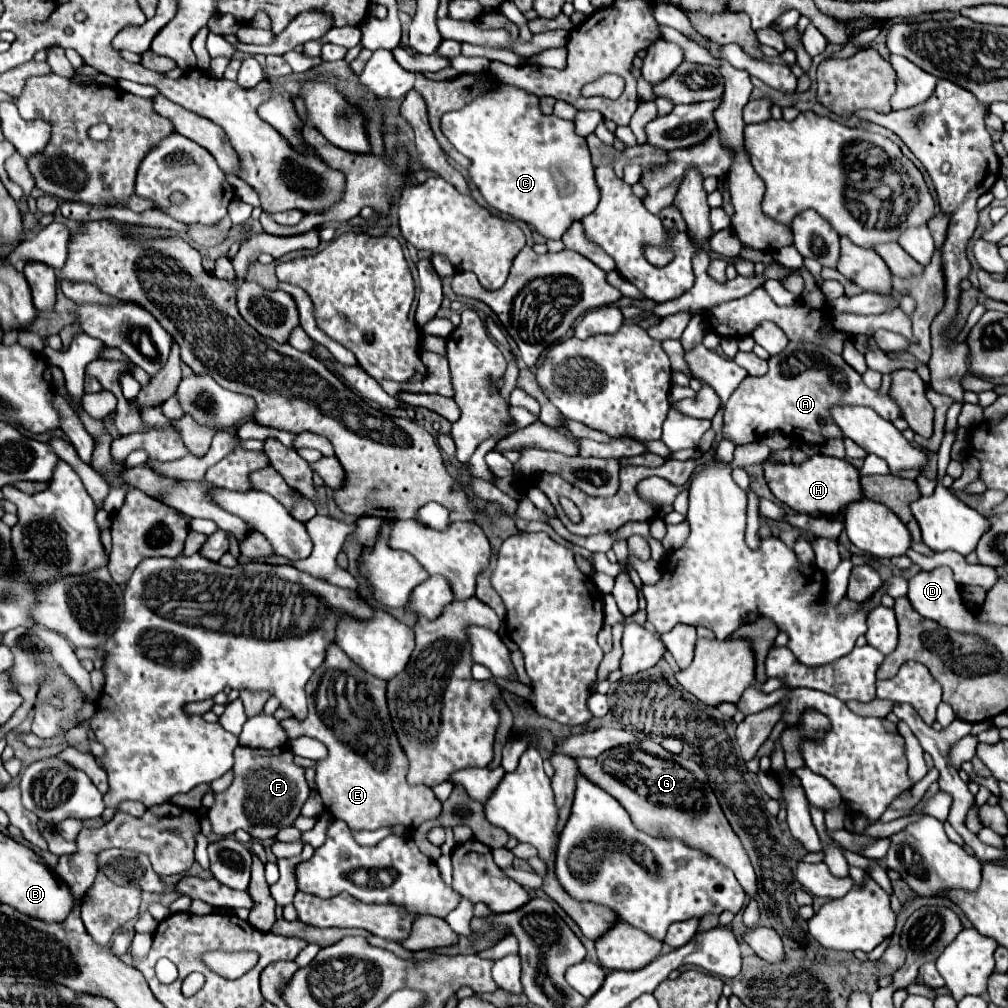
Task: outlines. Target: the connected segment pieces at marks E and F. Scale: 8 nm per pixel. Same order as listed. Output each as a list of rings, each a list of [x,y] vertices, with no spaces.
[[[330,645],[328,651],[326,651],[326,661],[324,661],[324,663],[314,671],[314,675],[310,677],[310,681],[308,681],[308,685],[306,685],[306,693],[308,693],[308,717],[306,717],[304,721],[300,721],[300,719],[284,719],[284,721],[280,721],[280,725],[284,727],[284,731],[286,731],[286,735],[288,735],[290,739],[300,737],[300,735],[308,735],[308,737],[314,737],[314,739],[322,741],[322,743],[328,747],[328,751],[330,751],[330,761],[318,761],[318,765],[316,765],[316,789],[318,789],[318,793],[320,793],[320,797],[322,797],[322,801],[324,801],[324,807],[326,807],[336,819],[346,821],[350,829],[368,829],[368,831],[376,831],[376,829],[380,829],[380,827],[392,827],[392,825],[406,825],[408,829],[410,829],[410,827],[416,829],[420,823],[430,821],[430,819],[438,819],[438,817],[442,815],[442,803],[440,803],[438,797],[434,795],[432,787],[428,787],[428,785],[408,785],[408,781],[406,781],[408,757],[404,755],[404,749],[400,747],[400,743],[398,743],[398,739],[396,739],[396,731],[394,731],[394,727],[392,727],[392,719],[390,719],[388,703],[386,703],[386,681],[368,675],[364,669],[360,669],[356,663],[352,663],[352,659],[350,659],[338,645]]]
[[[238,745],[234,749],[234,781],[224,793],[216,793],[216,803],[208,811],[212,829],[218,835],[230,835],[236,829],[248,831],[254,839],[272,839],[280,829],[294,823],[310,787],[304,779],[304,767],[294,763],[288,747],[252,749]]]

